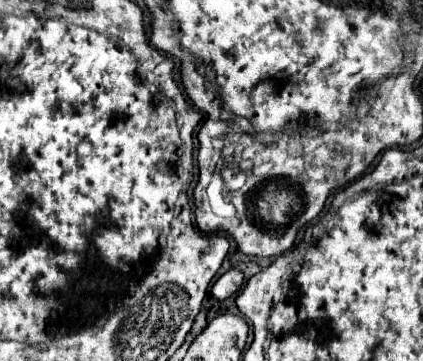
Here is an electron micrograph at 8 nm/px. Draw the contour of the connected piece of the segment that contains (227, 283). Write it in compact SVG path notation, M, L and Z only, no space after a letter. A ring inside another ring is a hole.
M228 270L226 274L222 274L222 276L214 282L214 286L212 286L212 296L214 296L216 300L226 300L226 298L234 296L234 294L242 288L242 280L244 280L244 276L242 276L240 270Z

